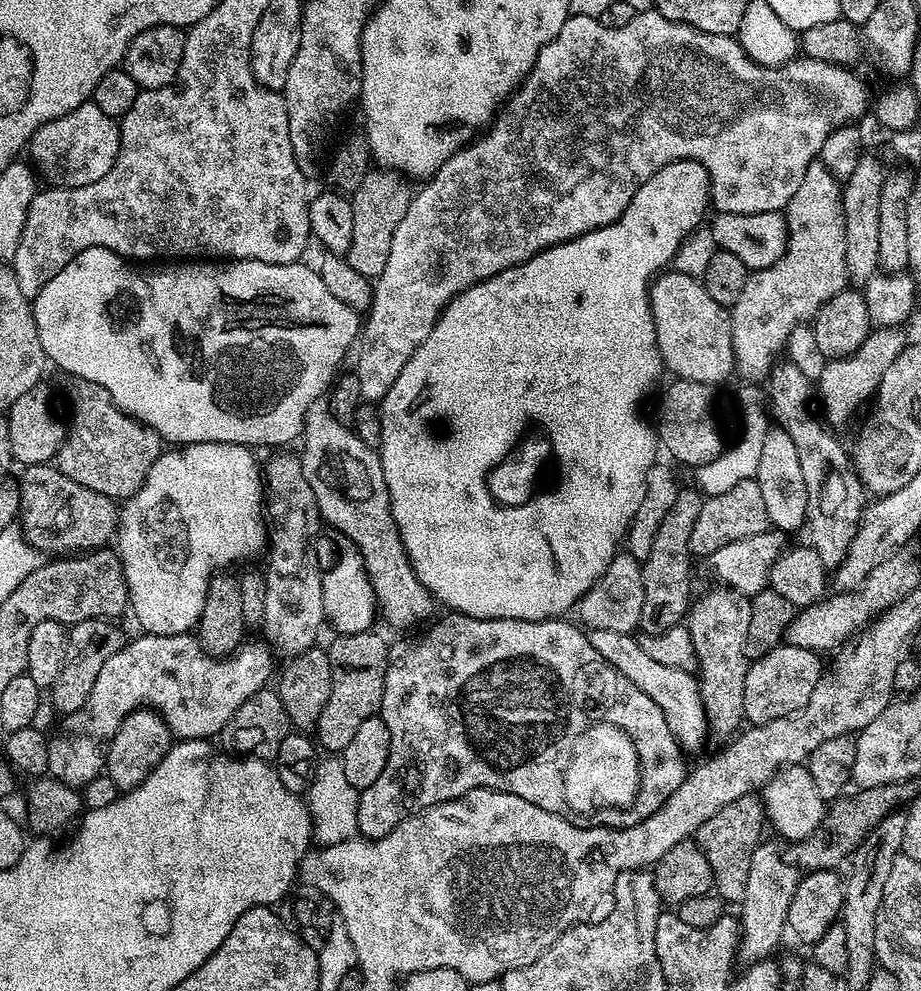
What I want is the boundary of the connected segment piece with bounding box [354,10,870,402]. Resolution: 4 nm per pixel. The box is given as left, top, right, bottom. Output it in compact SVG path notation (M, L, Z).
M655 10L637 11L636 16L618 29L602 26L595 16L569 15L568 21L558 30L558 34L538 54L534 66L528 71L528 76L519 89L504 101L496 113L490 127L483 134L477 135L472 143L460 148L446 163L427 177L424 189L417 191L412 197L410 206L402 222L398 222L398 230L394 230L394 239L390 245L390 255L382 274L375 277L371 285L372 303L370 311L362 324L362 335L358 340L360 353L356 356L354 373L359 381L361 401L379 402L384 399L390 386L394 386L394 378L402 374L402 366L410 362L414 350L430 338L430 330L434 330L444 307L453 298L460 296L468 288L486 278L494 278L494 274L502 274L502 270L510 270L519 264L525 264L539 252L558 246L567 240L578 238L596 228L610 226L630 206L634 194L662 166L672 164L676 160L693 160L706 170L708 175L708 195L710 204L716 212L730 214L762 214L763 212L784 212L790 198L802 186L802 178L806 178L806 170L811 164L817 163L822 142L830 138L835 128L846 123L859 121L859 116L870 108L868 88L847 67L839 64L827 64L821 60L797 58L781 64L779 68L767 68L754 63L745 54L739 39L718 34L706 34L688 24L674 22Z

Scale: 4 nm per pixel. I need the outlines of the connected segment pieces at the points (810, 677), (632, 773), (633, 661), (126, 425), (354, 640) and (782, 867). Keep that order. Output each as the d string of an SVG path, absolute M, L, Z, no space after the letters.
M782 642L770 654L751 661L744 687L744 720L749 725L765 724L791 712L802 710L812 700L814 686L822 678L821 657L809 648Z
M602 723L600 728L590 730L580 738L580 732L572 736L572 744L568 744L568 760L560 764L560 796L564 796L564 808L557 808L560 815L571 815L575 808L594 808L602 804L613 804L615 808L629 807L640 788L640 760L633 740L623 730L613 724Z
M591 630L587 633L588 640L646 698L654 698L654 702L662 710L666 718L666 726L670 726L670 734L674 734L676 741L685 753L692 754L704 744L704 739L710 736L706 710L702 706L702 694L700 693L699 679L693 673L686 670L678 670L674 666L661 666L659 662L654 662L654 658L646 655L646 650L642 650L639 639L632 634L614 634L614 630Z
M68 376L64 392L72 407L72 424L67 425L64 445L56 455L55 465L66 478L107 496L113 502L123 502L133 496L146 482L150 466L154 466L162 451L162 441L156 432L128 416L110 398L106 386Z
M376 630L340 634L335 638L337 640L326 648L332 671L330 702L326 702L326 710L322 710L314 729L319 747L328 754L343 753L344 748L350 746L354 739L358 726L362 726L366 718L379 713L382 690L386 686L386 666L390 647L389 641L384 641Z
M768 842L760 843L750 858L750 875L746 878L746 894L739 905L738 919L740 922L740 951L739 959L744 962L755 962L773 955L772 947L786 936L786 925L788 923L788 911L790 902L794 898L794 890L798 890L802 872L787 855L780 853L776 844Z

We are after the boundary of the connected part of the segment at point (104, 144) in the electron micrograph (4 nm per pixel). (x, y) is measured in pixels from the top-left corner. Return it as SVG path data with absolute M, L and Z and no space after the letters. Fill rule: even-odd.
M91 102L70 110L70 114L62 114L62 118L46 122L30 141L31 163L42 176L44 171L49 185L62 188L90 186L90 182L106 178L118 158L119 149L119 123L113 117L102 114L102 110Z

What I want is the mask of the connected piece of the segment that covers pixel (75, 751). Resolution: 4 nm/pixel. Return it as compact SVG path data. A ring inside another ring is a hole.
M187 632L169 636L140 634L137 640L129 639L124 648L118 650L118 654L114 654L102 665L102 671L98 673L98 679L90 689L90 698L86 698L86 706L82 706L82 710L67 713L59 721L55 731L48 736L47 775L71 788L84 789L93 778L105 771L108 747L114 734L118 734L118 726L122 726L124 719L140 708L151 708L159 714L173 737L180 740L216 738L212 736L219 732L221 735L227 729L238 706L242 706L242 702L249 700L255 692L269 683L268 679L272 676L272 656L274 657L273 649L267 643L245 642L235 652L223 658L213 658L204 651L199 639Z

